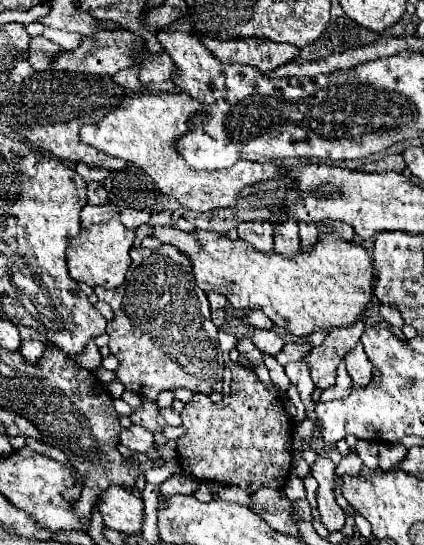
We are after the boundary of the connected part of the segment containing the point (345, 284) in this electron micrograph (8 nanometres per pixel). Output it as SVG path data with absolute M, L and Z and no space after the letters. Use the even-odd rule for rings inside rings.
M154 226L154 238L158 238L162 244L172 244L180 248L194 266L196 284L208 292L220 292L226 296L226 300L234 308L260 308L278 328L288 330L296 336L310 336L316 330L332 330L338 326L350 326L354 324L368 308L374 304L374 268L368 252L358 246L342 240L338 234L320 234L318 242L308 252L298 252L294 258L284 258L280 254L262 254L252 250L242 240L228 240L226 236L220 236L218 232L182 232L174 226Z

